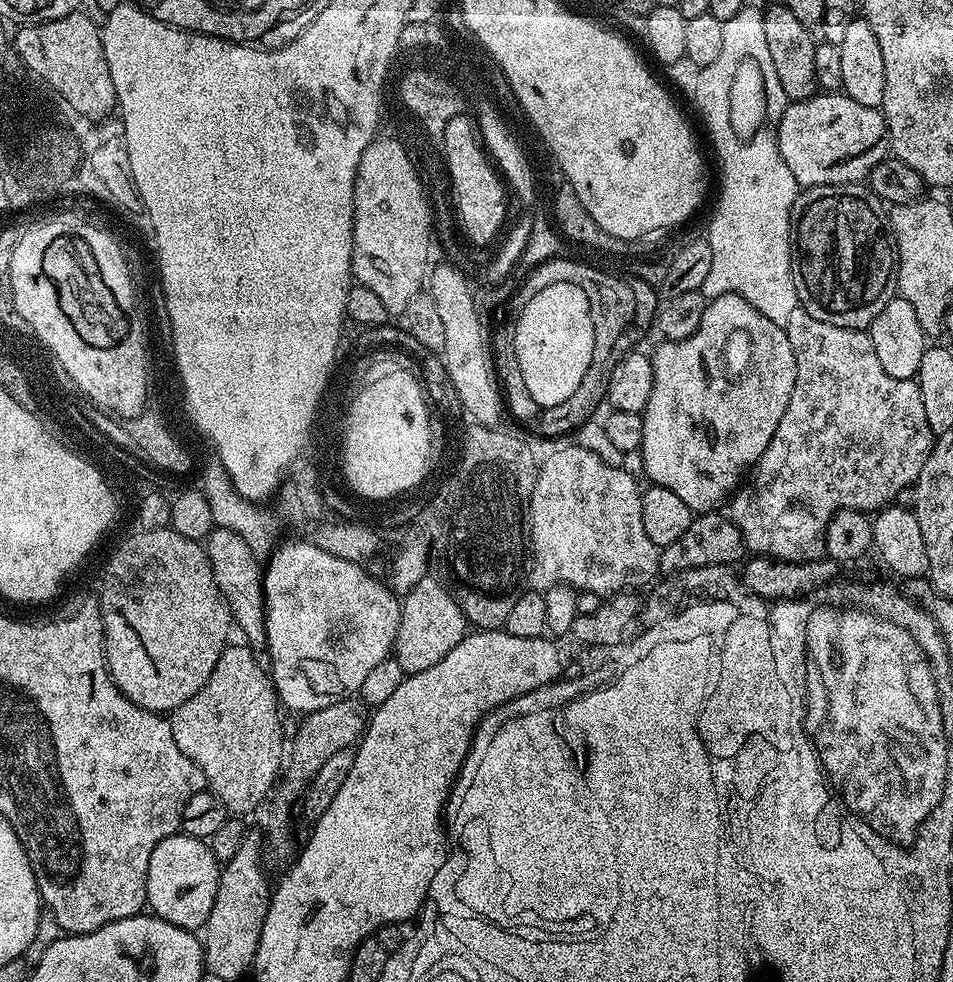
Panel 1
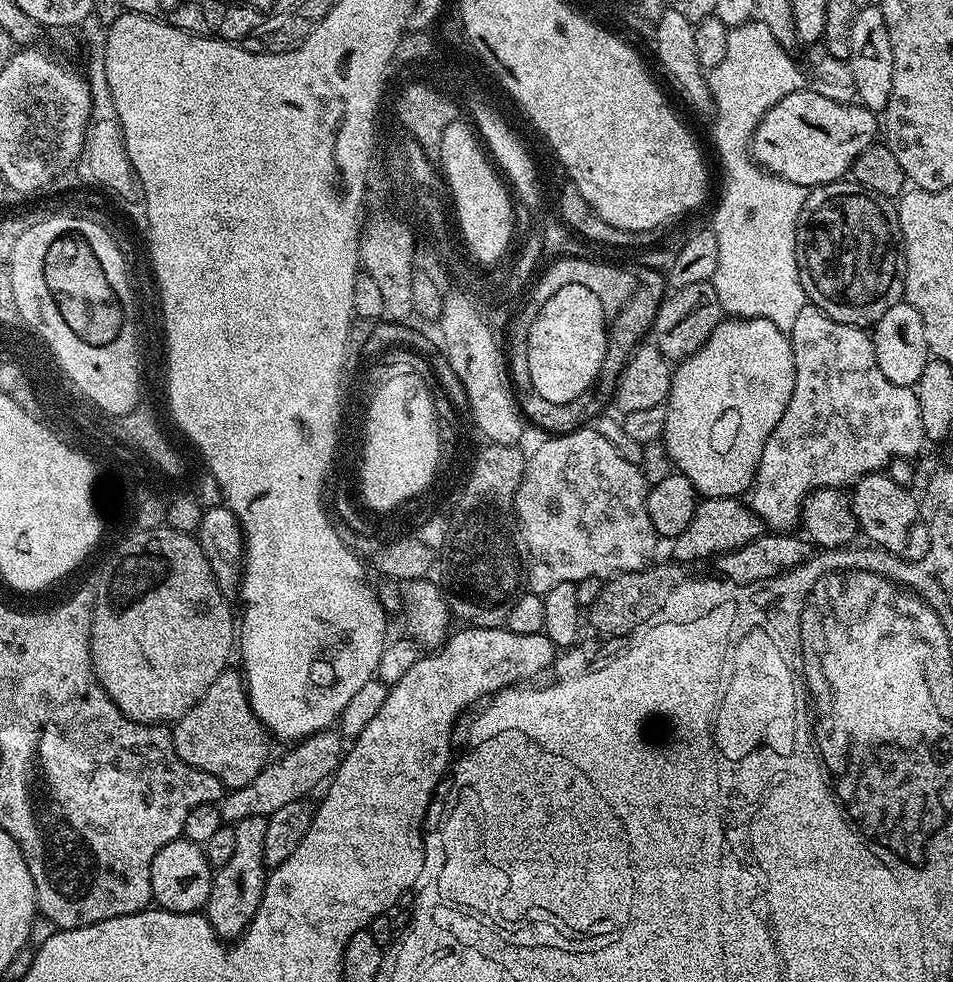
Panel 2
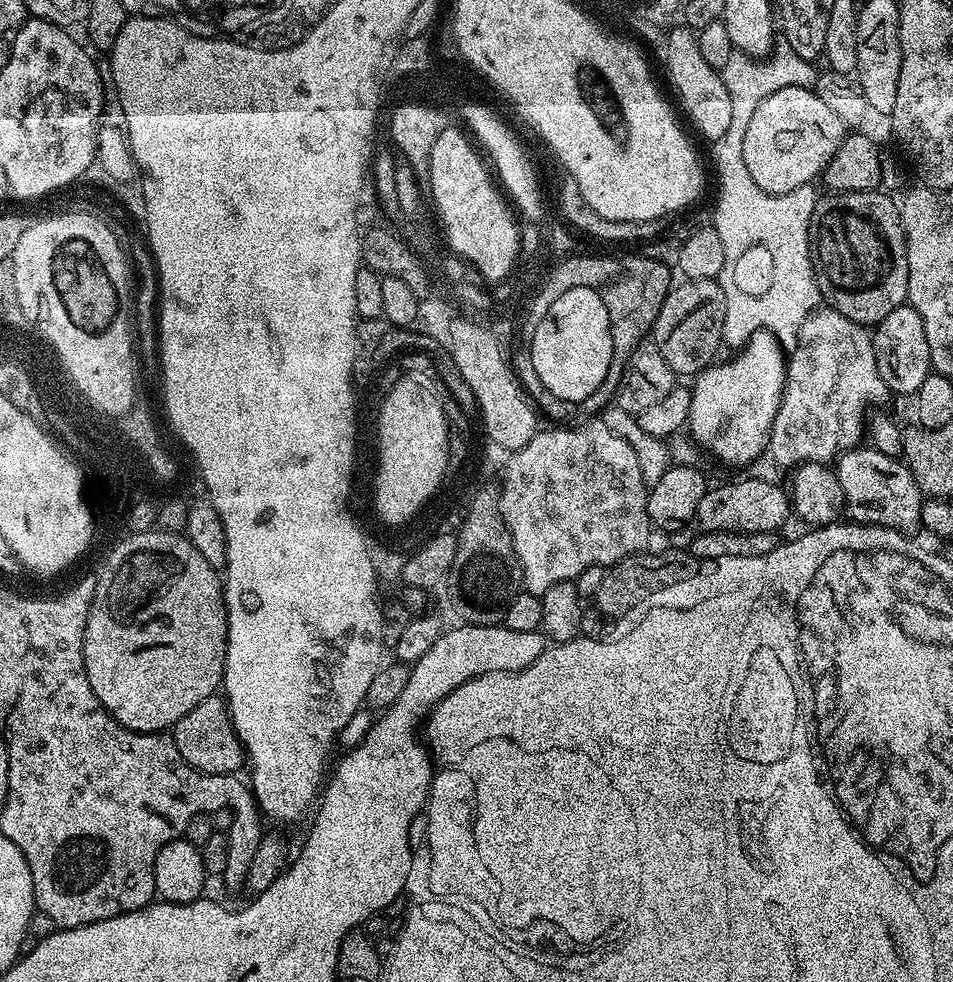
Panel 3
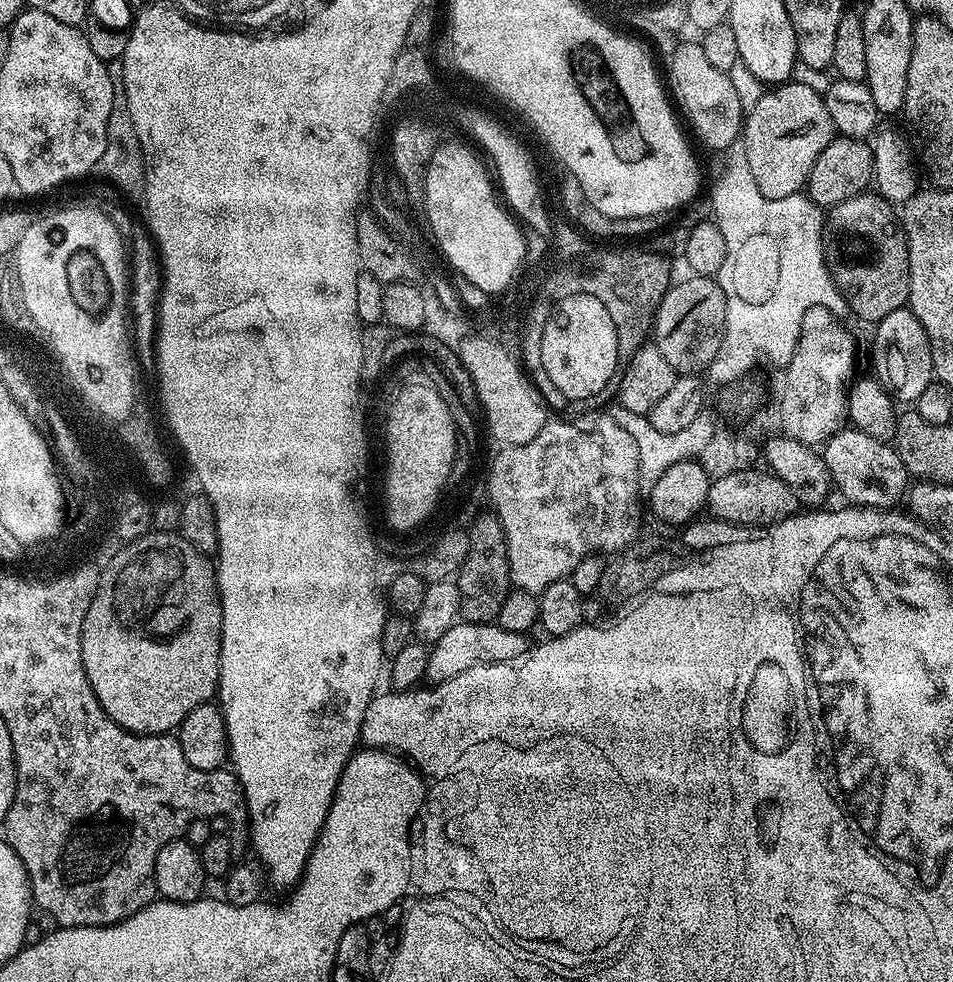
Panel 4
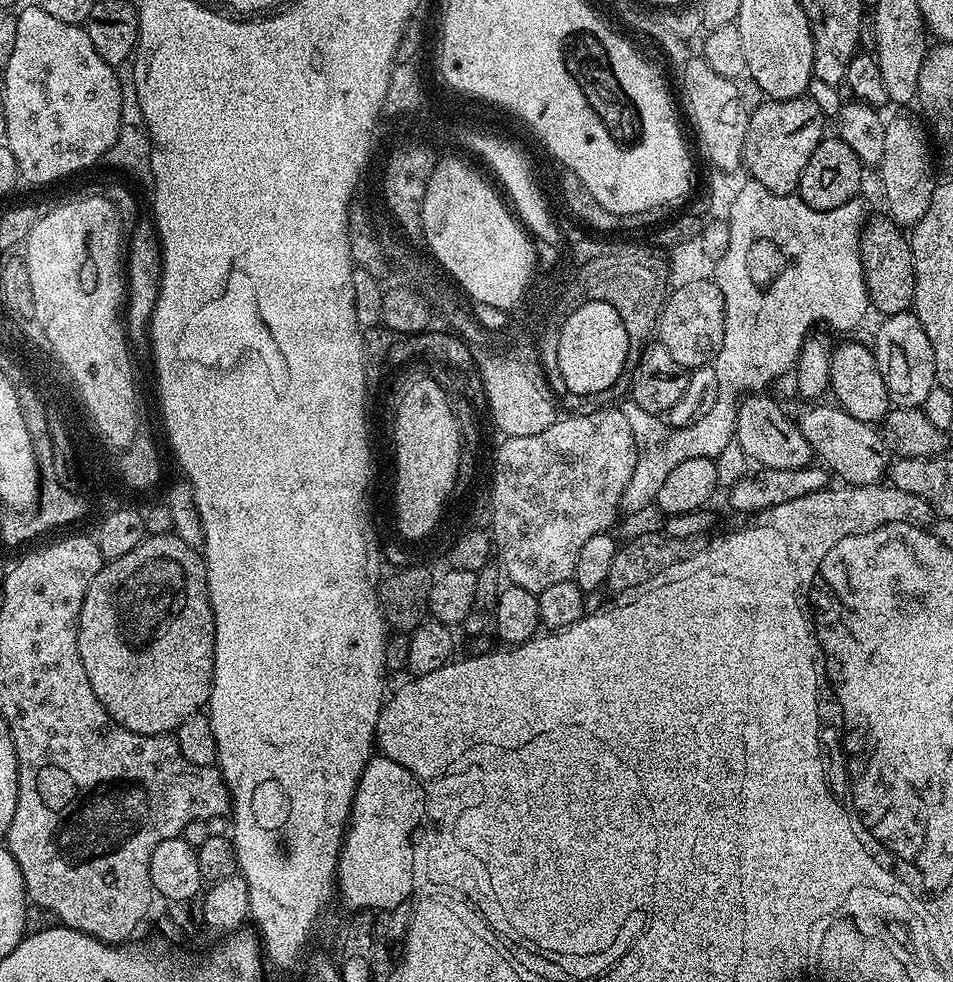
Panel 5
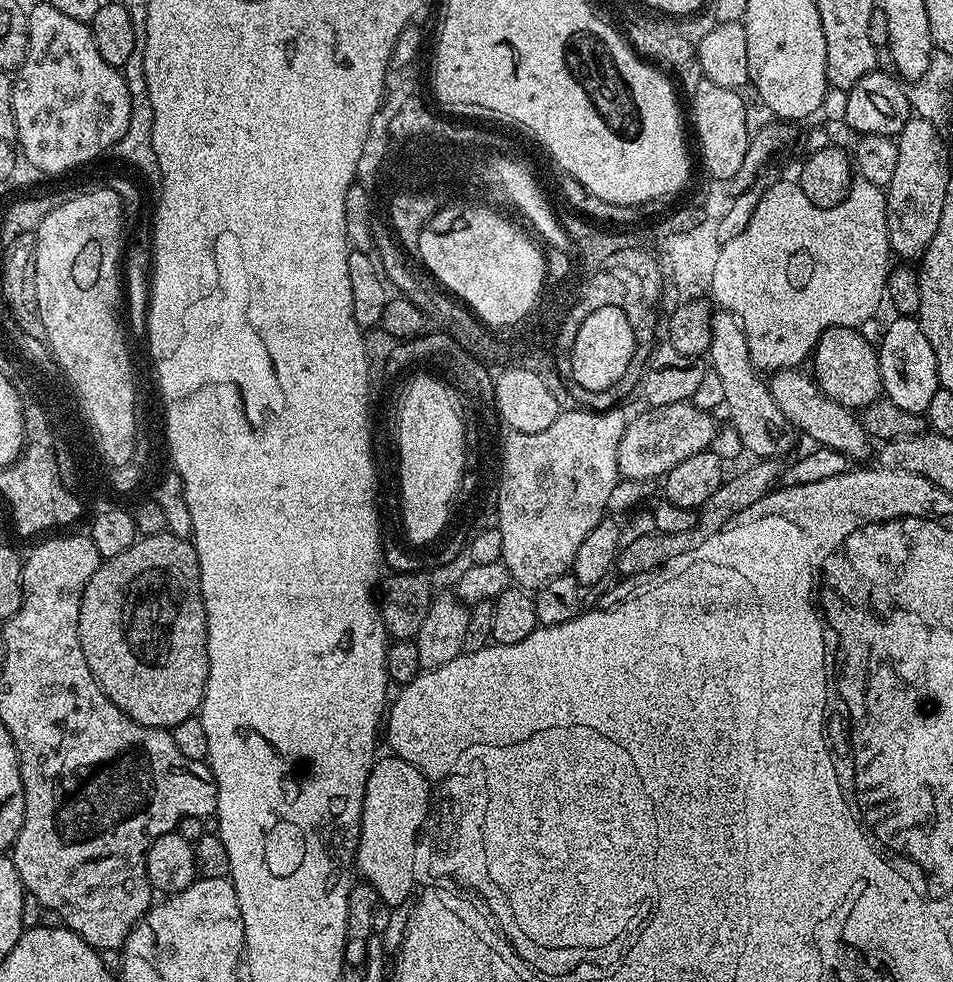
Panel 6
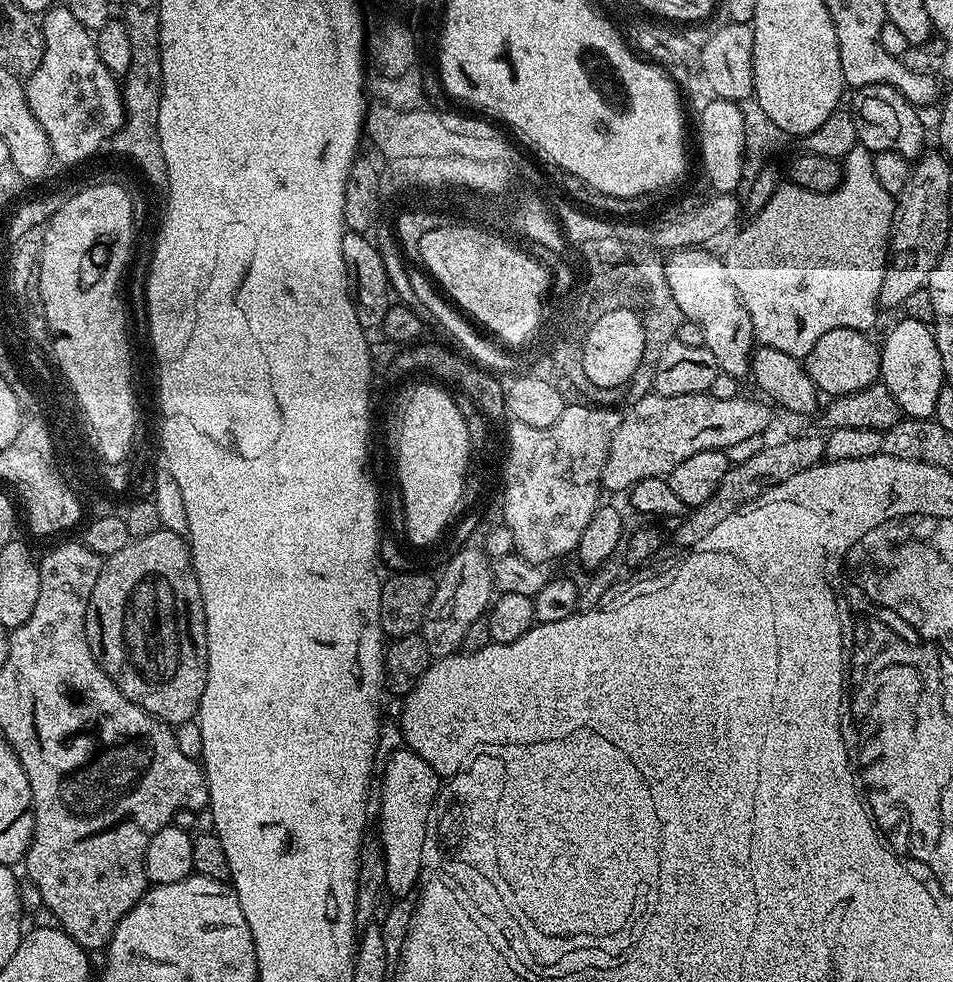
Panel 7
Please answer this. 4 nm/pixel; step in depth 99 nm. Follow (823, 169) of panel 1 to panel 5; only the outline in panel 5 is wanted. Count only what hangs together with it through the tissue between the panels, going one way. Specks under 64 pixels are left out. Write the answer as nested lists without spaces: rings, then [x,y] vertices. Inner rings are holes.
[[[808,96],[798,99],[761,101],[759,107],[749,113],[746,142],[741,156],[743,167],[752,174],[751,179],[766,186],[779,196],[793,195],[810,155],[824,138],[824,122],[819,106]]]

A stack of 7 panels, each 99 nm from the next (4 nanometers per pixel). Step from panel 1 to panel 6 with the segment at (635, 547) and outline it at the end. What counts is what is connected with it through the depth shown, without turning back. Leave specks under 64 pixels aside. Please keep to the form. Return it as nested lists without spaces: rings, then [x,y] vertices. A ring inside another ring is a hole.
[[[608,408],[605,412],[568,412],[568,410],[564,410],[561,411],[558,418],[554,418],[554,422],[550,422],[550,426],[546,426],[546,430],[538,430],[538,434],[514,436],[509,440],[507,460],[504,463],[504,484],[499,510],[500,518],[495,522],[495,527],[499,528],[502,534],[500,560],[508,568],[509,577],[519,587],[525,590],[535,590],[542,587],[546,582],[550,582],[550,578],[565,575],[571,569],[574,554],[578,554],[578,546],[582,546],[583,540],[586,539],[586,534],[590,534],[590,530],[594,530],[594,526],[598,526],[598,522],[605,519],[610,494],[614,491],[614,486],[617,482],[622,478],[618,470],[618,446],[622,442],[622,434],[626,430],[629,419],[629,413],[624,413],[620,408]]]

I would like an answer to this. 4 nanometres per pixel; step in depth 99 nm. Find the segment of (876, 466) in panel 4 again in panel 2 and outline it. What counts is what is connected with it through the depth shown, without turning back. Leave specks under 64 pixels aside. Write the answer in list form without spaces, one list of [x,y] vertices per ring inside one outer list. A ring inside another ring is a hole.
[[[883,471],[871,472],[856,481],[850,492],[852,513],[856,515],[861,533],[869,536],[875,547],[894,554],[903,560],[920,562],[927,557],[930,534],[920,513],[920,501],[912,492],[894,482]]]

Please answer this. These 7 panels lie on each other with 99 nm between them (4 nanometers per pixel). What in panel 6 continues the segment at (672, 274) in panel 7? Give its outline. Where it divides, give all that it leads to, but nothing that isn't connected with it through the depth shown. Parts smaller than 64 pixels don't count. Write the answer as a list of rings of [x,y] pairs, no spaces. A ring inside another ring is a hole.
[[[716,310],[712,313],[711,356],[711,371],[716,372],[718,378],[722,378],[723,407],[728,408],[728,416],[732,419],[731,431],[736,432],[738,438],[742,438],[744,452],[753,452],[753,457],[756,458],[783,457],[783,452],[792,448],[794,429],[788,423],[786,414],[778,410],[778,402],[774,402],[768,389],[768,380],[761,378],[758,370],[752,365],[748,339],[731,312]]]

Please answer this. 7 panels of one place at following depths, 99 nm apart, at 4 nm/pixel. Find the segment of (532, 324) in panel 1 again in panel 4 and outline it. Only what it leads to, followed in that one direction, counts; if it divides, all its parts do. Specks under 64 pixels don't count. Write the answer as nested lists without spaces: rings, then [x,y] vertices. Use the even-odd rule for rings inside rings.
[[[576,295],[565,301],[562,311],[556,314],[556,320],[550,324],[550,331],[546,333],[546,361],[549,371],[556,379],[556,384],[568,392],[565,401],[591,401],[592,397],[610,382],[610,378],[617,375],[621,367],[618,358],[618,330],[614,319],[606,306],[598,298],[590,295]]]

